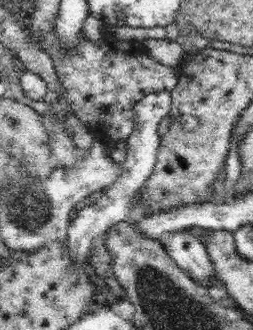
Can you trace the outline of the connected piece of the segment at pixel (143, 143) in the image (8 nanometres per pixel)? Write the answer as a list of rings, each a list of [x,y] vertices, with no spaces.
[[[159,90],[159,92],[149,92],[143,100],[137,102],[137,106],[133,108],[135,114],[135,130],[133,134],[125,140],[127,142],[127,158],[121,166],[121,174],[115,182],[111,182],[111,186],[107,190],[103,190],[105,194],[91,206],[83,208],[77,218],[69,224],[67,228],[67,242],[69,242],[69,250],[73,252],[73,256],[79,262],[89,262],[93,260],[95,250],[105,248],[105,232],[109,228],[113,228],[119,222],[127,222],[131,216],[131,200],[137,194],[137,190],[141,190],[145,186],[145,182],[149,180],[149,176],[155,170],[157,164],[157,154],[159,154],[159,146],[161,146],[161,138],[157,134],[157,126],[161,124],[161,120],[165,116],[169,116],[173,106],[173,92],[169,90]]]

